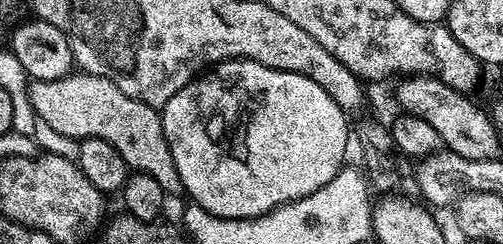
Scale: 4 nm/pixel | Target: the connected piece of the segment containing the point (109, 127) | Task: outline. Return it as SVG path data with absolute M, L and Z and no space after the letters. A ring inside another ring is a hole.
M90 71L91 73L77 72L61 76L59 80L31 79L28 84L28 101L30 100L31 110L35 112L33 115L37 119L48 122L48 126L52 126L52 130L57 130L60 134L73 140L79 142L103 140L108 142L108 146L113 148L120 158L124 158L124 162L131 170L143 172L156 178L156 182L160 182L160 186L168 194L181 193L183 186L178 177L176 162L172 158L172 150L164 138L164 126L159 109L148 106L136 98L128 98L128 94L124 94L124 90L120 90L116 86L116 82L112 82L106 76L95 74L93 71Z

